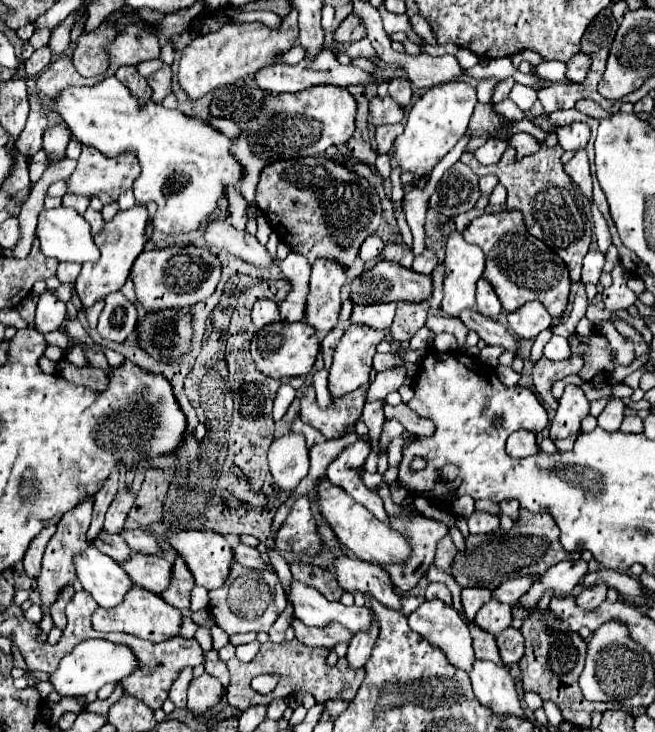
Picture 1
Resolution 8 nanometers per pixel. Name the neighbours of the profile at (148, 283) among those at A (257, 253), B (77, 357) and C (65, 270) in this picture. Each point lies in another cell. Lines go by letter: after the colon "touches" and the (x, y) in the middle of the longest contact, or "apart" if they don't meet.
A: touches (210, 249)
B: apart
C: apart

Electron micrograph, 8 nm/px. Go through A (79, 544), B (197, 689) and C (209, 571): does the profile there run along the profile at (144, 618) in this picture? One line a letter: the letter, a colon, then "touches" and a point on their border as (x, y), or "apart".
A: apart
B: apart
C: apart

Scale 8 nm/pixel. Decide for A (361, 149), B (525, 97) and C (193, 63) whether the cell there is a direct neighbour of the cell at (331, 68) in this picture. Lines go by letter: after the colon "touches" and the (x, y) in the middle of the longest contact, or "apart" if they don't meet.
A: touches (357, 84)
B: apart
C: touches (266, 66)

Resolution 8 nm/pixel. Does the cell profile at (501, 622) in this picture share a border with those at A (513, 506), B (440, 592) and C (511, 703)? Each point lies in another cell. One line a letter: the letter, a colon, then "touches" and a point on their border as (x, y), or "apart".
A: apart
B: apart
C: apart

